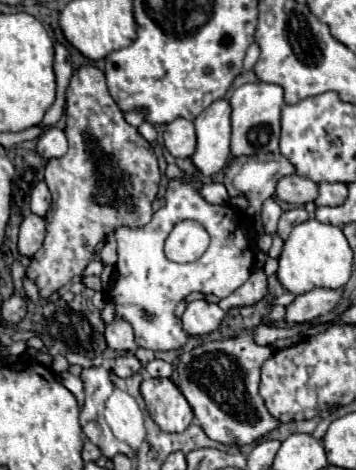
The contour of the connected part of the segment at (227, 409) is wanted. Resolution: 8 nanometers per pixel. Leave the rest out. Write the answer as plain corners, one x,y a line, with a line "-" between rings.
246,329
238,333
232,339
222,341
210,341
194,347
190,353
182,353
178,361
174,363
172,381
182,391
182,395
188,399
190,407
194,409
196,419
200,421
204,433
220,443
226,445
244,445
260,439
262,435
276,429
280,423
266,411
266,405
262,397
258,395
258,379
260,379
260,367
262,363
272,355
270,347
260,347
252,341
252,329

